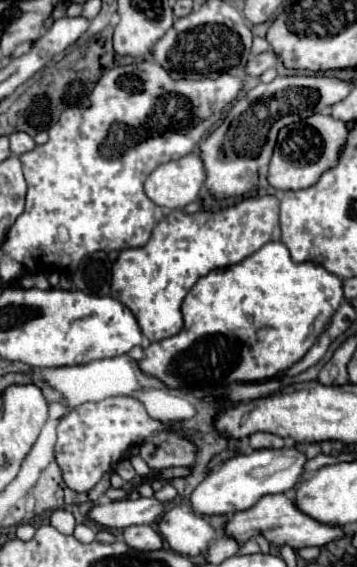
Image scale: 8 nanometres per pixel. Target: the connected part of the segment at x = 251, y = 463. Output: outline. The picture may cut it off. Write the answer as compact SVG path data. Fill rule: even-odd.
M297 447L257 449L253 453L239 453L227 459L225 463L221 463L219 469L211 471L199 483L199 487L189 497L191 507L201 515L231 515L235 511L249 509L263 495L275 495L275 493L285 493L293 489L303 477L305 461L307 457ZM289 457L293 459L291 463L289 463Z

